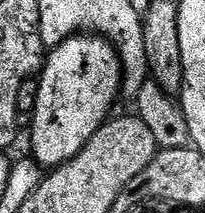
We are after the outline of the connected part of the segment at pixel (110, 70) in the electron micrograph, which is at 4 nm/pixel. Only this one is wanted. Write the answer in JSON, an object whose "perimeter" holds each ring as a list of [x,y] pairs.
{"perimeter":[[[78,35],[76,37],[68,37],[62,45],[52,46],[51,52],[46,56],[43,62],[43,68],[39,73],[39,80],[37,81],[37,102],[31,114],[31,120],[33,120],[33,152],[31,152],[31,157],[33,160],[42,167],[56,167],[64,165],[66,161],[72,159],[97,134],[97,130],[105,124],[107,118],[110,116],[109,108],[112,107],[113,100],[117,97],[117,88],[122,88],[122,85],[123,70],[121,68],[121,58],[118,57],[116,49],[104,37],[100,35]]]}

